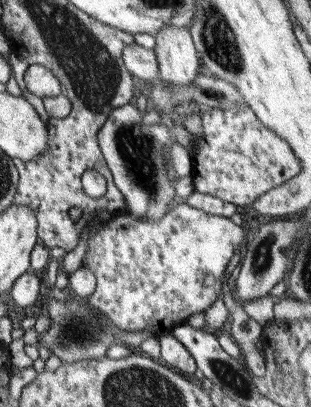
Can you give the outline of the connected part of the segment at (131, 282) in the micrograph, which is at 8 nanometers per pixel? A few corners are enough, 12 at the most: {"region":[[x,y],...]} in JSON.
{"region":[[189,204],[107,216],[83,297],[123,331],[205,312],[245,231]]}

